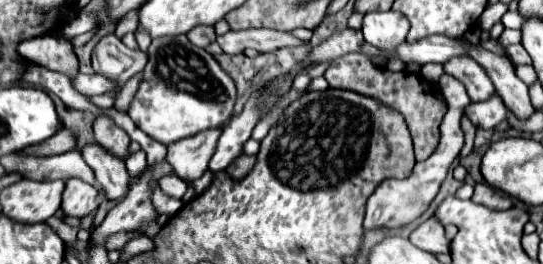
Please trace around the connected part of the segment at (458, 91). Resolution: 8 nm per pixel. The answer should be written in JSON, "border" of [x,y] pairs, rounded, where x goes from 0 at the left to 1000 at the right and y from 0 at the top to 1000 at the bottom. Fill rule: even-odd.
{"border":[[[820,280],[808,303],[816,356],[827,386],[827,417],[812,462],[812,530],[808,553],[801,568],[801,583],[794,583],[783,614],[768,614],[757,667],[746,682],[709,682],[705,697],[694,705],[694,720],[683,735],[683,750],[676,758],[676,811],[672,811],[672,864],[676,871],[694,871],[694,864],[738,864],[746,848],[757,848],[761,833],[768,833],[775,811],[783,811],[783,795],[790,788],[790,773],[797,765],[797,750],[808,727],[812,689],[823,667],[823,636],[827,621],[845,591],[849,561],[853,561],[853,492],[849,492],[849,439],[853,439],[853,409],[867,386],[856,326],[842,303],[831,295],[827,280]]]}

